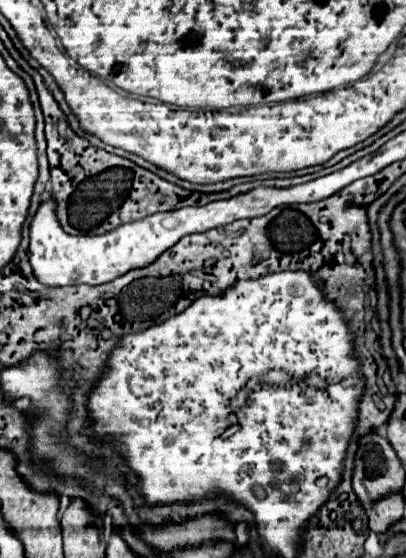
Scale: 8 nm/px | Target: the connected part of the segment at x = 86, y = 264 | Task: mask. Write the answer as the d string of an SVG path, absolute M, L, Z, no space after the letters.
M354 161L348 167L334 171L330 175L318 177L314 181L278 189L278 187L256 187L248 193L240 193L230 199L212 201L202 207L182 207L176 211L166 213L154 213L150 217L144 217L140 221L132 221L128 225L116 227L110 233L104 235L68 235L56 215L56 199L50 193L44 193L44 199L38 205L38 211L30 223L30 265L34 269L34 275L40 283L50 287L62 287L62 285L102 285L108 283L126 271L134 267L146 267L150 261L154 261L162 251L170 249L178 239L190 233L202 233L214 227L224 227L226 223L232 223L236 219L244 217L258 217L270 211L270 207L276 205L294 205L294 203L310 203L320 201L342 187L350 185L352 181L362 177L362 163Z

